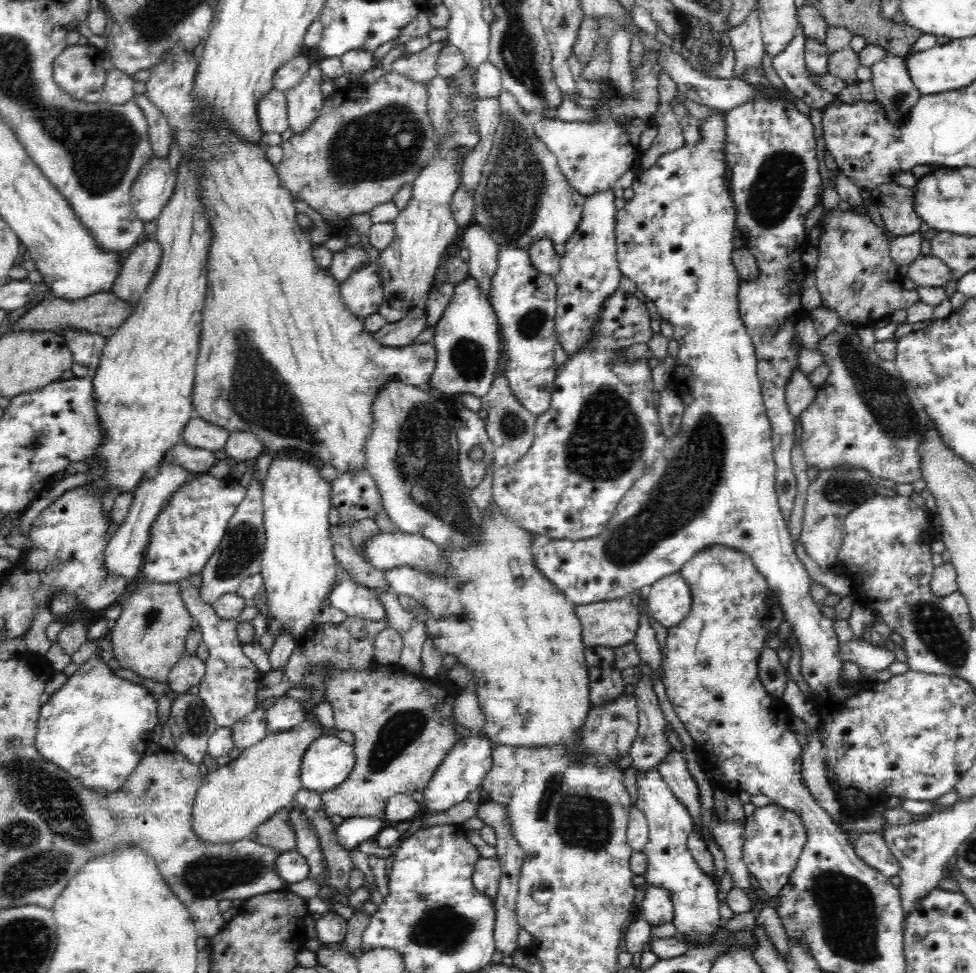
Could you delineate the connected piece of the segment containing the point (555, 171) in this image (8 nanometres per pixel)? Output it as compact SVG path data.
M506 89L499 92L502 118L475 191L473 224L480 225L498 246L522 250L541 238L565 244L582 218L582 197L570 186L557 166L557 158L536 135L533 117L525 115L516 98Z

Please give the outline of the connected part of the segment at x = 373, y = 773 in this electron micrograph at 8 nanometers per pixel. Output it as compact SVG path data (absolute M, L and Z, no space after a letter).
M376 659L370 660L366 668L339 668L336 663L316 663L312 673L322 677L323 691L320 701L329 702L333 708L335 729L349 730L354 735L353 751L356 762L353 771L342 784L332 790L323 792L321 806L328 815L352 817L385 816L387 800L396 794L424 792L428 780L440 766L448 751L459 740L456 728L459 723L452 714L454 696L443 690L436 680L406 675L397 665L380 664Z

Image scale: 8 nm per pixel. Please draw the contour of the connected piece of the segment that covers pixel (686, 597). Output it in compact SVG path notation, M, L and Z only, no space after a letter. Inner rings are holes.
M679 572L657 580L649 588L647 610L662 626L670 629L689 614L693 597Z

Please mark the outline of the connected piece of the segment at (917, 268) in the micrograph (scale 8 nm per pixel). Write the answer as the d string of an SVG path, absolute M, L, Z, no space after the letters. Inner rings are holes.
M920 255L908 266L907 276L916 286L943 287L951 281L950 270L938 257Z

